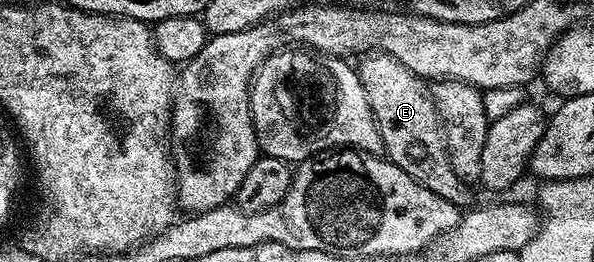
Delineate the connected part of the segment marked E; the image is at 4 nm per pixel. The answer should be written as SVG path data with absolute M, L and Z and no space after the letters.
M367 54L359 60L356 68L365 98L377 121L387 160L460 211L473 208L476 201L470 194L471 186L459 179L451 166L434 98L425 82L386 54Z

